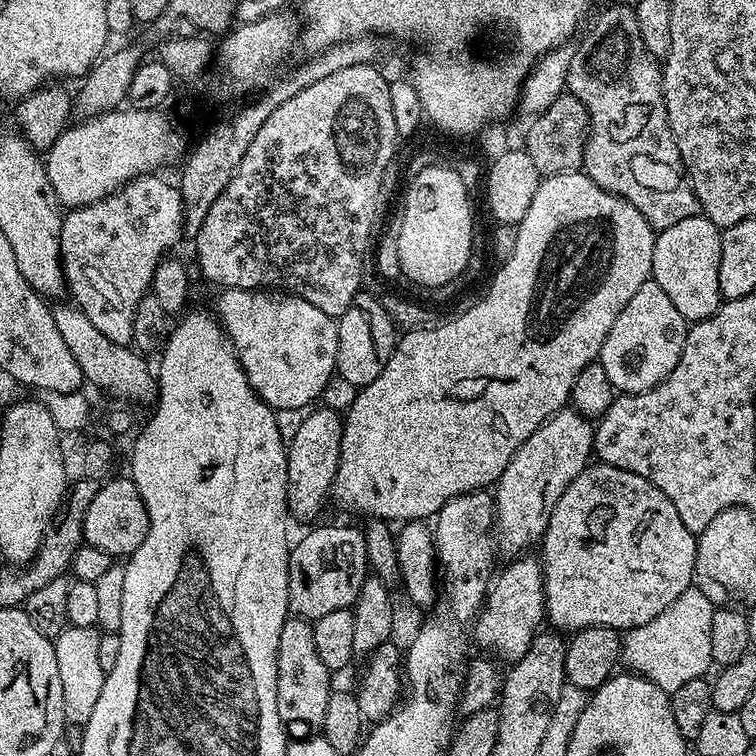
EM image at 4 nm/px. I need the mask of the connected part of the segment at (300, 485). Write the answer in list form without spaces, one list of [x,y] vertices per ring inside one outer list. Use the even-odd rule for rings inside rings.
[[[316,407],[307,413],[309,416],[293,430],[292,436],[290,432],[286,440],[288,510],[293,521],[314,519],[323,510],[324,503],[329,503],[332,484],[336,481],[344,416],[332,408]]]

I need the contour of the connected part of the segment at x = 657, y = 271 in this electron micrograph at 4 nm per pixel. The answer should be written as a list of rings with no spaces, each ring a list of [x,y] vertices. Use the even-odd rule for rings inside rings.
[[[703,214],[682,218],[682,222],[674,222],[674,226],[656,232],[651,279],[662,286],[663,292],[670,297],[670,302],[674,302],[674,307],[684,320],[705,320],[720,309],[722,297],[718,266],[722,258],[721,235],[721,229]]]

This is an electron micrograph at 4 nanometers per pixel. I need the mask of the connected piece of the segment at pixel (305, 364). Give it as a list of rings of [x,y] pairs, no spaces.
[[[225,288],[219,293],[221,296],[216,300],[215,315],[220,321],[220,327],[224,329],[224,334],[228,338],[232,350],[235,352],[238,362],[242,366],[242,370],[246,374],[246,378],[250,382],[252,389],[258,393],[273,410],[281,410],[280,408],[304,408],[307,409],[313,402],[319,401],[324,394],[326,382],[330,382],[330,378],[336,372],[336,359],[338,358],[338,330],[336,329],[337,321],[333,317],[322,314],[322,310],[318,310],[318,306],[310,306],[310,302],[306,302],[306,298],[294,296],[279,290],[257,290],[255,288]]]

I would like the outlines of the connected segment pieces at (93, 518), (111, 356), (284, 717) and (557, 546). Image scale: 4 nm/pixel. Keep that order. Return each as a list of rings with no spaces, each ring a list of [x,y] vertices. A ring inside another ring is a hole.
[[[124,475],[112,479],[105,479],[97,487],[94,502],[90,502],[90,510],[86,510],[84,543],[102,550],[107,556],[127,558],[142,546],[142,542],[146,542],[148,511],[142,502],[142,494],[138,494],[138,486],[131,478]]]
[[[75,303],[55,305],[52,308],[54,326],[58,326],[58,334],[62,334],[62,342],[74,354],[74,362],[78,362],[78,370],[82,370],[85,381],[120,400],[129,400],[132,404],[151,405],[158,395],[158,380],[148,369],[148,364],[141,353],[133,350],[127,344],[115,344],[101,334],[86,318],[82,309],[76,307]]]
[[[290,618],[282,626],[282,634],[278,638],[278,718],[284,723],[284,731],[292,740],[311,740],[322,729],[322,718],[326,718],[326,702],[334,691],[333,677],[328,667],[318,658],[318,650],[314,646],[312,624],[299,618]]]
[[[599,462],[589,463],[588,467],[582,470],[582,474],[578,474],[578,478],[574,478],[574,482],[566,486],[566,494],[558,498],[558,506],[552,508],[550,522],[544,531],[542,563],[544,565],[544,614],[547,623],[564,634],[573,634],[581,628],[594,626],[612,627],[617,630],[646,626],[646,622],[650,622],[650,618],[658,618],[658,614],[662,614],[662,610],[666,610],[666,606],[670,606],[670,602],[674,602],[678,594],[693,587],[696,574],[696,541],[697,537],[694,533],[686,530],[686,526],[682,526],[682,518],[678,518],[678,510],[674,510],[674,502],[670,502],[670,498],[666,498],[666,494],[662,494],[662,490],[655,488],[649,480],[638,474],[630,474],[618,466]]]

